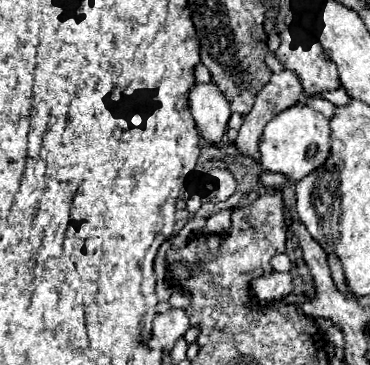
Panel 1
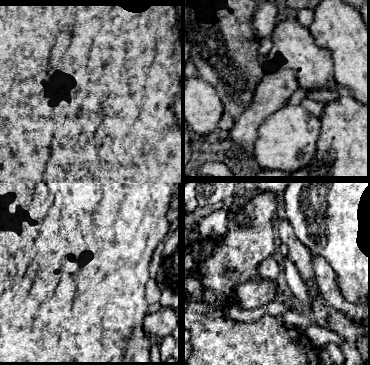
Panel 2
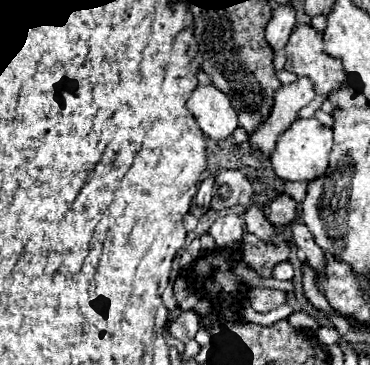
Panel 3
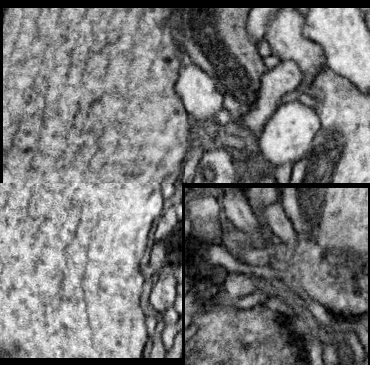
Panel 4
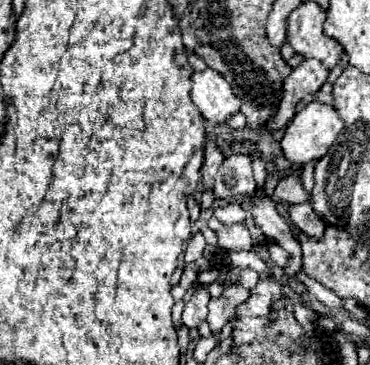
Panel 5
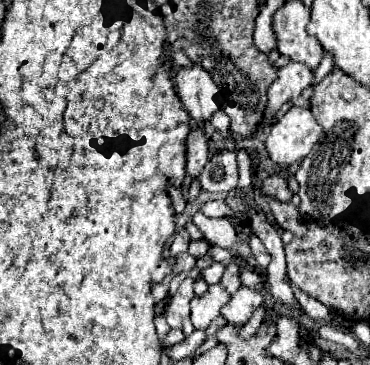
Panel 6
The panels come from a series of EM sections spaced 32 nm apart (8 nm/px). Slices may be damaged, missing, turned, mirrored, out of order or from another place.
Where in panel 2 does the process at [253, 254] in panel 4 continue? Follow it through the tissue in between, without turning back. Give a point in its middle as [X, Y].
[268, 269]

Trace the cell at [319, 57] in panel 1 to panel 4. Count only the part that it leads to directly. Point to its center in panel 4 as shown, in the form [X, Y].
[285, 36]

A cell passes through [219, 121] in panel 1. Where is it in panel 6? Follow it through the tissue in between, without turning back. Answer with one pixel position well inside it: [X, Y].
[196, 88]

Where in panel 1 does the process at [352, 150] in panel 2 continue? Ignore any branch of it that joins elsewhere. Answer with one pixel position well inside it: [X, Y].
[353, 204]

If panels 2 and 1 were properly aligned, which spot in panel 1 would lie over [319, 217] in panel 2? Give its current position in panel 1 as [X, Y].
[331, 211]

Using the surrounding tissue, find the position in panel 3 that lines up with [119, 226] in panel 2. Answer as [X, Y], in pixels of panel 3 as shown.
[137, 234]

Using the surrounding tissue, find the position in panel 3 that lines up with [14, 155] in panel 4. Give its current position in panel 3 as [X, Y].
[30, 173]

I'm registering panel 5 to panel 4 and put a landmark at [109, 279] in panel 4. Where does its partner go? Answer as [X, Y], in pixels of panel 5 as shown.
[141, 302]

